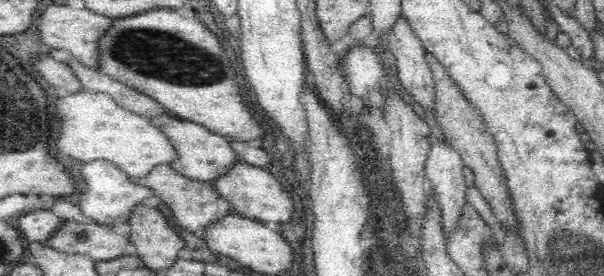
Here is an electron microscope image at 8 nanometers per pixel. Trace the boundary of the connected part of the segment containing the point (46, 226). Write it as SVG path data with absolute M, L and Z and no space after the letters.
M52 207L26 213L18 220L18 229L24 233L26 241L44 243L64 224L64 219Z

